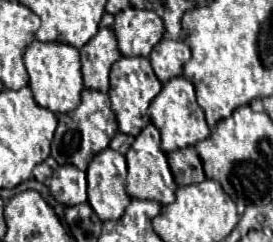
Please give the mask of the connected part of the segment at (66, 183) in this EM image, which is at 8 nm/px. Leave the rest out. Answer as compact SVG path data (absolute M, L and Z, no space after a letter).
M72 164L60 166L50 178L50 192L56 202L64 206L76 206L86 202L86 176Z

